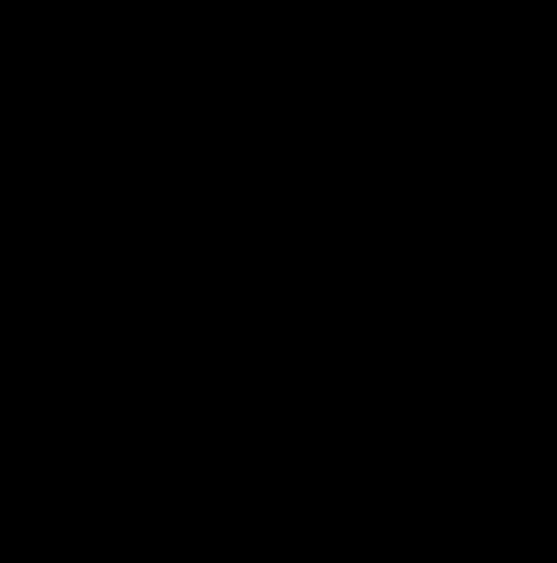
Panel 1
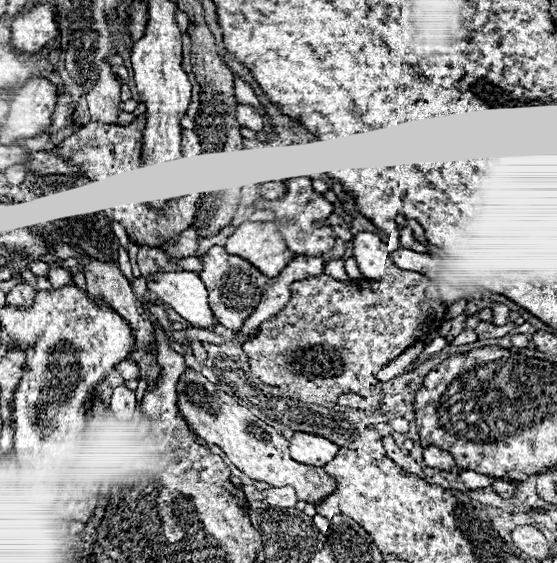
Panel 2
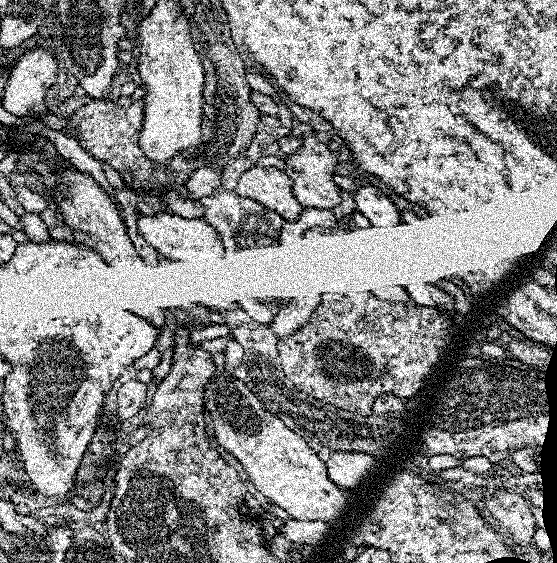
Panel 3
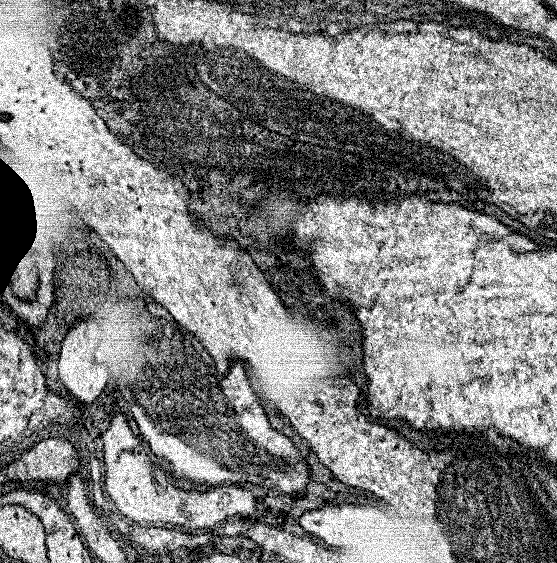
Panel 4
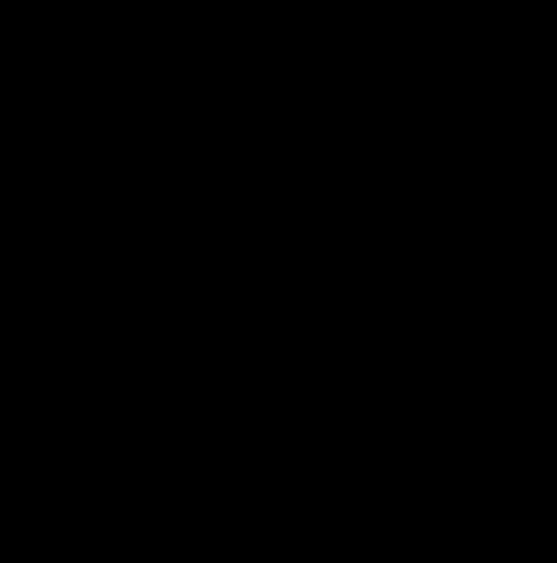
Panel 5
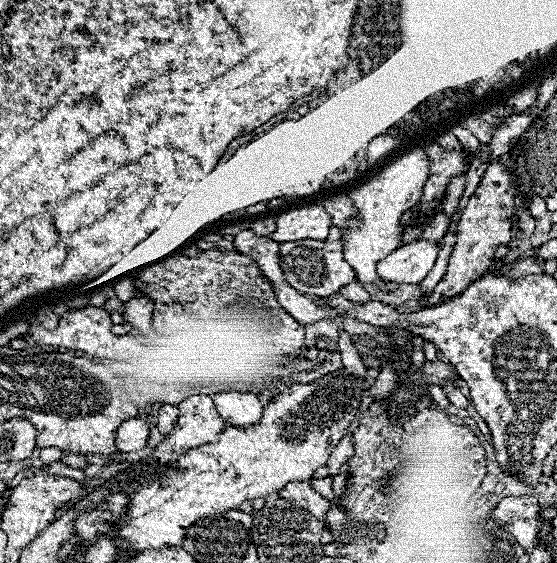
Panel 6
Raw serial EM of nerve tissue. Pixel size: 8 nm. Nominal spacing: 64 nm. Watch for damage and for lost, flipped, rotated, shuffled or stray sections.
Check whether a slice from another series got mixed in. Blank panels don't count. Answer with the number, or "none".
4

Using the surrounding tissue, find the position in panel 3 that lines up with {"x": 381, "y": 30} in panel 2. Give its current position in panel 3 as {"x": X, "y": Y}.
{"x": 386, "y": 16}

